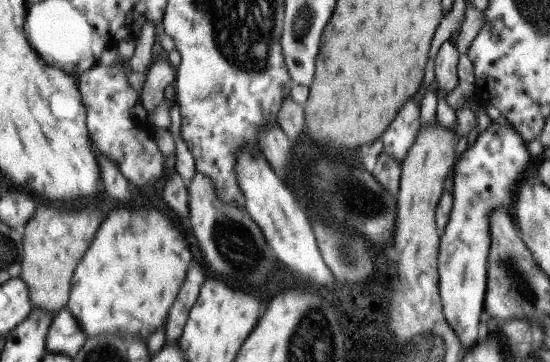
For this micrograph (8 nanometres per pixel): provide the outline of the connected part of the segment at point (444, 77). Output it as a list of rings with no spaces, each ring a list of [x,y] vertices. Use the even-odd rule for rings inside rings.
[[[445,41],[439,46],[433,62],[434,80],[441,94],[449,94],[457,84],[457,59],[459,53],[451,41]]]

